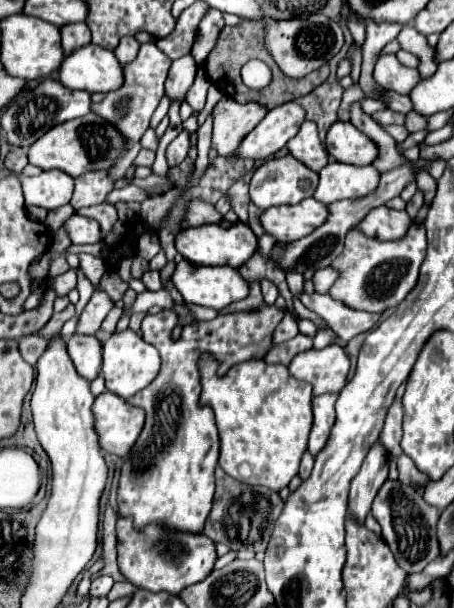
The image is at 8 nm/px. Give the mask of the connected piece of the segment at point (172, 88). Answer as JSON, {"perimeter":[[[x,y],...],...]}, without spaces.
{"perimeter":[[[187,53],[185,57],[175,59],[171,63],[169,77],[165,81],[165,93],[169,95],[169,99],[185,101],[185,95],[187,95],[189,87],[193,85],[195,73],[197,73],[197,63],[195,63],[191,53]]]}

